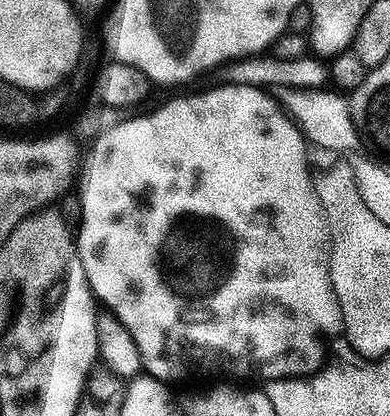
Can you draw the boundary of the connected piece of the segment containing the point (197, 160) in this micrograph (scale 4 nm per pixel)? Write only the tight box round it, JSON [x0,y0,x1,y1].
[77,84,322,384]

